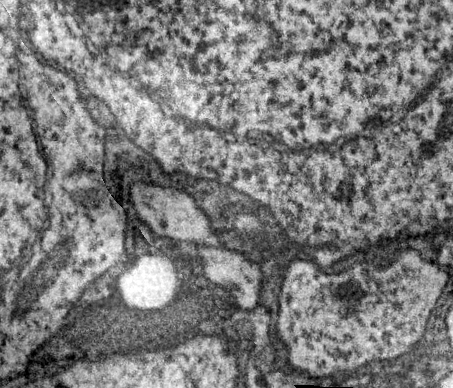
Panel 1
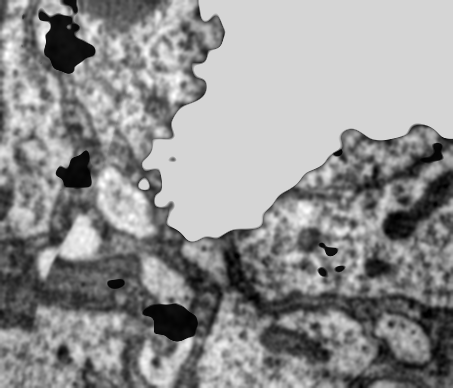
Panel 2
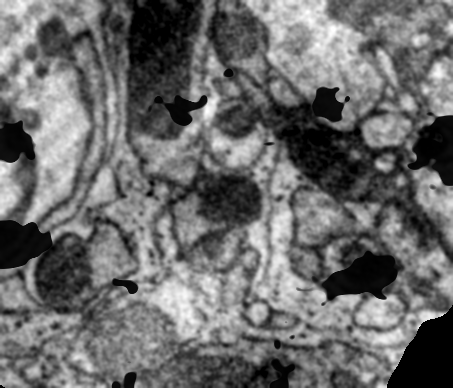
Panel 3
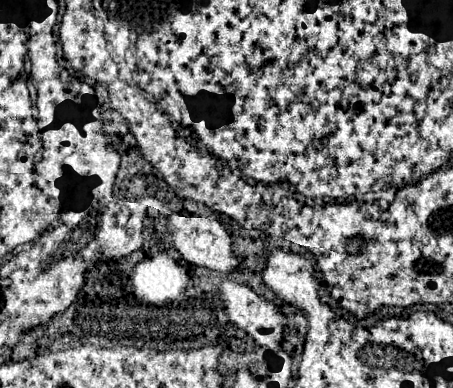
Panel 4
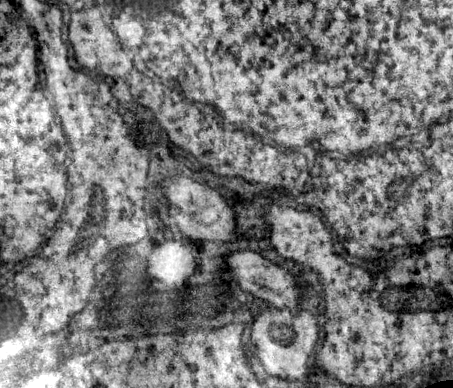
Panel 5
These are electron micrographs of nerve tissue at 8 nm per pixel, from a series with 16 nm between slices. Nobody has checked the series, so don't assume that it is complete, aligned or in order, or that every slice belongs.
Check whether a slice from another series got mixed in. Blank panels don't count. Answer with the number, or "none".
3

